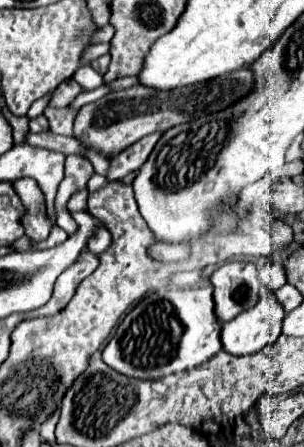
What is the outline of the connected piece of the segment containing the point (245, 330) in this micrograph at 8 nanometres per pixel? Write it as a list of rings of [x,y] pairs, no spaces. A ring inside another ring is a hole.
[[[261,293],[261,299],[253,309],[247,309],[239,317],[223,323],[223,349],[231,355],[253,355],[261,351],[281,335],[283,317],[285,311],[275,301],[273,293]]]

